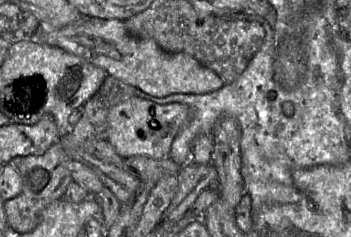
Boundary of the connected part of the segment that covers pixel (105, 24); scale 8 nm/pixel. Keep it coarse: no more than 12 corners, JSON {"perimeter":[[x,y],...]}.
{"perimeter":[[83,16],[29,39],[147,94],[206,94],[224,82],[186,53]]}

